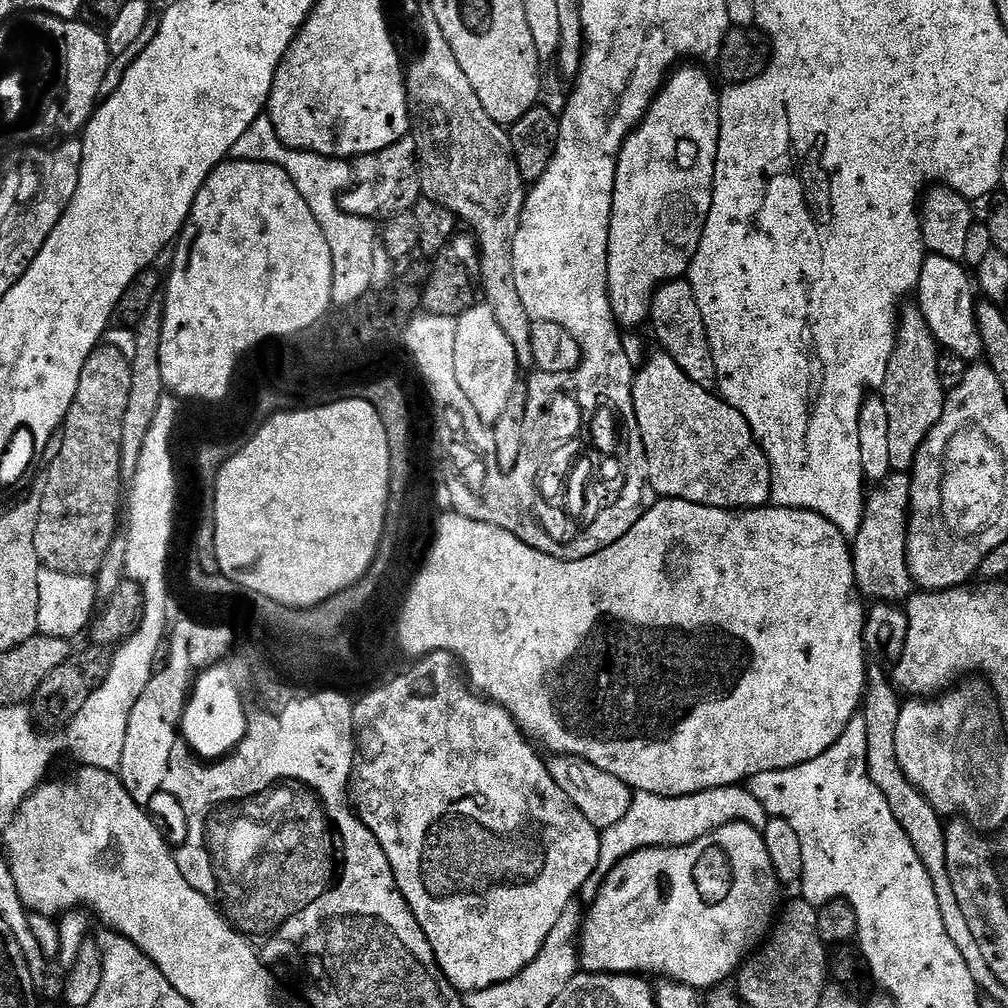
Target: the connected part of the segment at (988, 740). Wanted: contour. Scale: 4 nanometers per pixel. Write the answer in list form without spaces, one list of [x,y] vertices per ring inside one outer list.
[[[956,687],[941,691],[935,698],[905,699],[896,716],[896,725],[890,728],[893,751],[902,774],[928,800],[933,812],[941,817],[955,812],[960,818],[984,816],[1000,796],[1000,760],[996,757],[996,732],[992,729],[994,712],[974,689]]]

